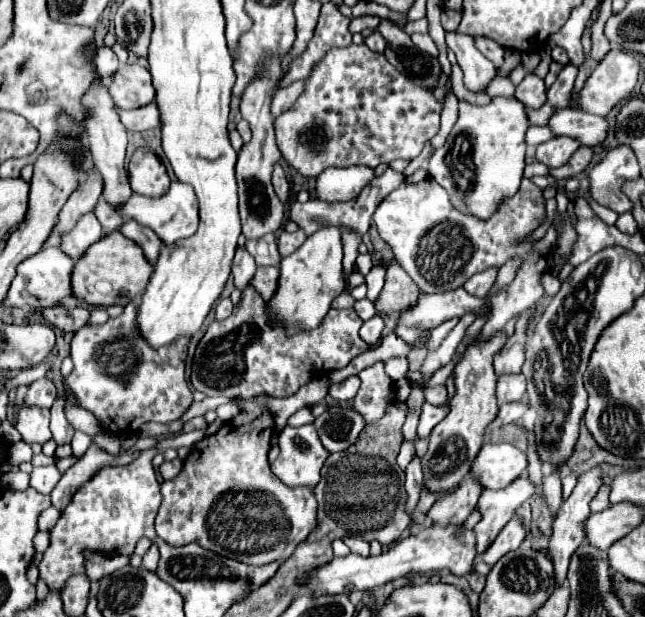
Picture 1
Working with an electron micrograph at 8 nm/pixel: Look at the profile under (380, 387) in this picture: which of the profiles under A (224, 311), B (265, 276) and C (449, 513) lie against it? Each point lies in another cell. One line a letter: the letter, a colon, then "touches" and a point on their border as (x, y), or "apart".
A: apart
B: apart
C: apart

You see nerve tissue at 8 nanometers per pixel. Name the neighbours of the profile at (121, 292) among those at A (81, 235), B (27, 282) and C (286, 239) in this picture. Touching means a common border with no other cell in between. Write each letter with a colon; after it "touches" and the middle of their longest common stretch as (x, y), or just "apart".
A: touches (89, 246)
B: touches (69, 280)
C: apart

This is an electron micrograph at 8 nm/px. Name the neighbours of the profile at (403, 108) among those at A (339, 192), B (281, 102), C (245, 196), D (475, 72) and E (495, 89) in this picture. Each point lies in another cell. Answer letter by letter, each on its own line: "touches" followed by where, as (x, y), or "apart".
A: touches (346, 166)
B: touches (294, 101)
C: touches (275, 139)
D: apart
E: apart

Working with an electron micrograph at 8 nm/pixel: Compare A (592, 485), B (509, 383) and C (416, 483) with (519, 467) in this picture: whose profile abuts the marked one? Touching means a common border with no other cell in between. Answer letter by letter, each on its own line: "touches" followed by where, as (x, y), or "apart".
A: apart
B: apart
C: apart

